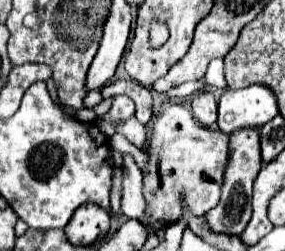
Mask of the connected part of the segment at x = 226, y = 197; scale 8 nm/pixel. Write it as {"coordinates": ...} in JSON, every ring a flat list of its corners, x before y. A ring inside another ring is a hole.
{"coordinates":[[237,129,237,133,231,133,229,143,229,165,225,171,225,183,221,189,221,201,215,209,207,213,207,225,217,233,227,235,241,235,247,227,247,221,253,213,251,209,251,185,261,169,261,149,259,149,259,129]]}

